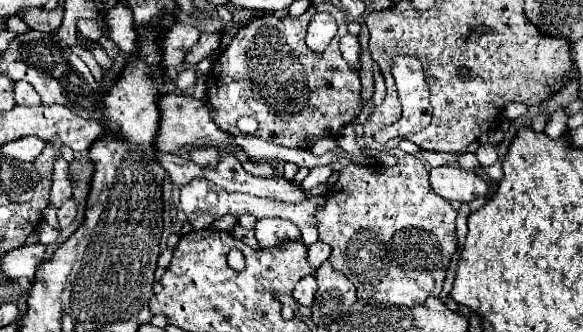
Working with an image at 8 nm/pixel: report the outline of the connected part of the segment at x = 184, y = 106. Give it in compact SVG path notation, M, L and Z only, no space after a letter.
M163 95L163 97L159 97L157 105L159 105L159 121L161 121L161 125L157 129L157 137L155 137L153 145L159 151L177 153L185 145L195 145L199 141L205 141L205 143L225 141L225 143L231 143L231 135L221 131L211 121L211 115L209 115L207 107L199 99L195 99L191 95Z

